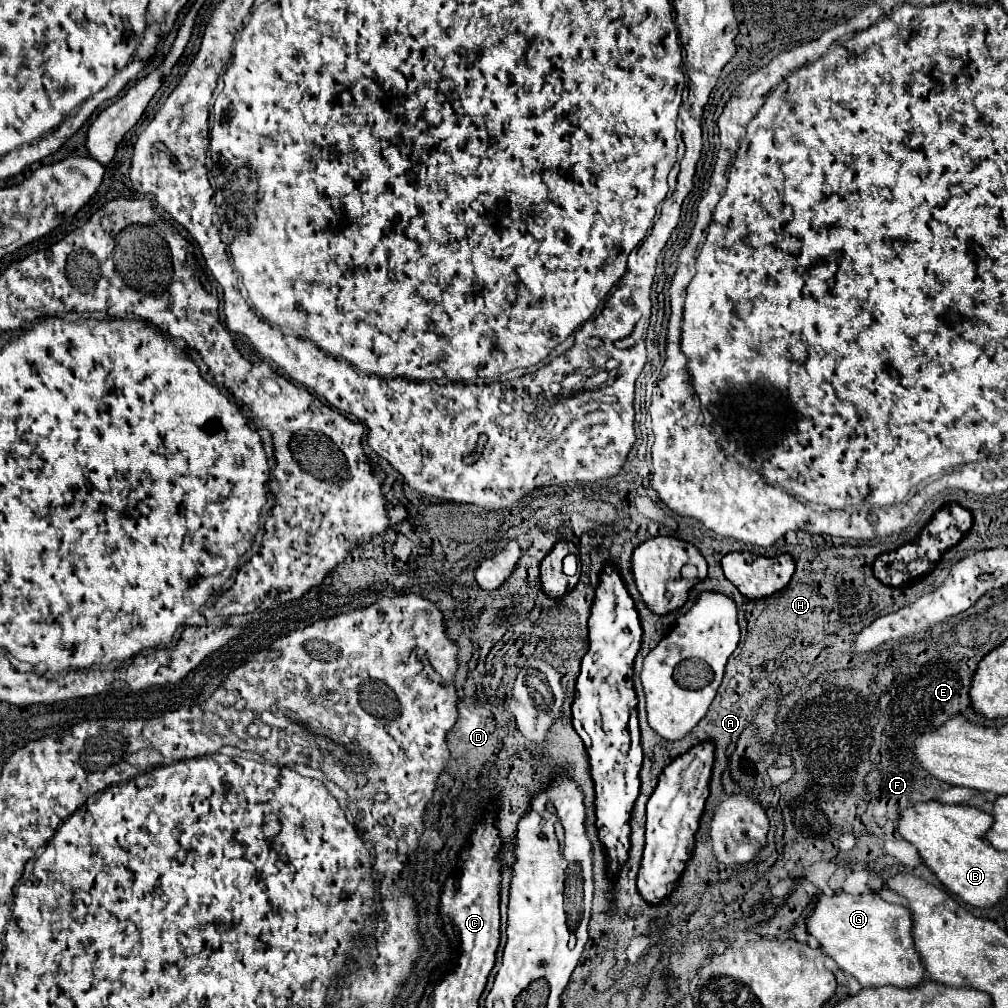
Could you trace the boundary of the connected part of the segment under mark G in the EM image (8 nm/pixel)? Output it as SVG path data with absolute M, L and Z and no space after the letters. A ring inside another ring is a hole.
M841 891L831 897L821 893L807 917L807 931L819 941L821 951L833 957L841 971L853 975L863 987L915 987L925 977L925 969L913 947L909 909L887 903L875 893L849 895Z

